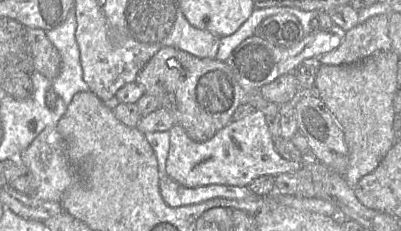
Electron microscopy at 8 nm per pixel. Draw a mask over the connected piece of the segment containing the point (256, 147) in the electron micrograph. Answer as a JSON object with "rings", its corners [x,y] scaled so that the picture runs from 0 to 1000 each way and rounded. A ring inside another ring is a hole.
{"rings":[[[646,476],[594,524],[576,524],[511,615],[481,610],[446,537],[431,541],[421,576],[424,636],[414,745],[429,779],[461,810],[531,797],[618,810],[648,762],[686,766],[741,736],[751,714],[721,701],[693,667],[661,498]]]}

